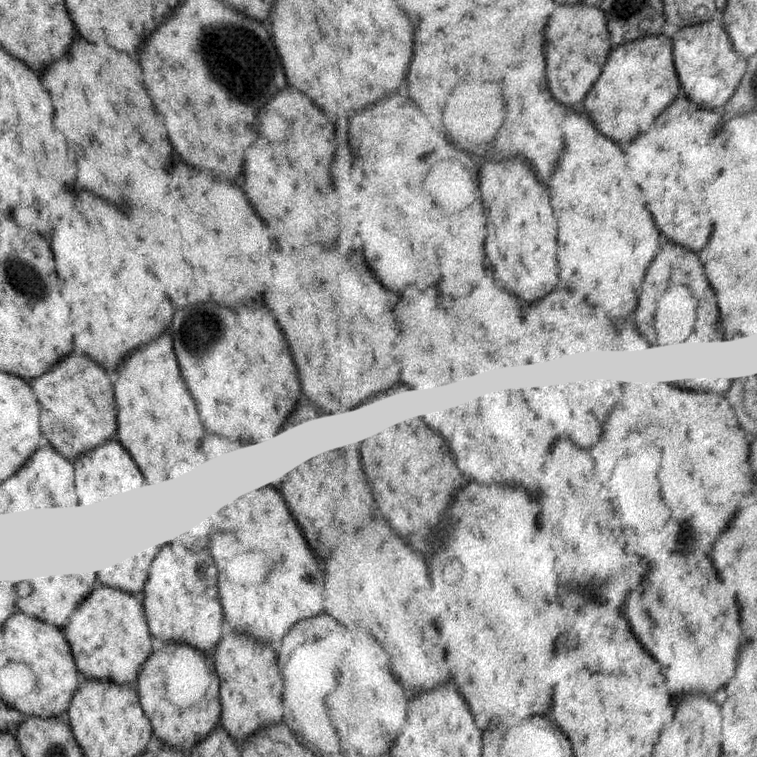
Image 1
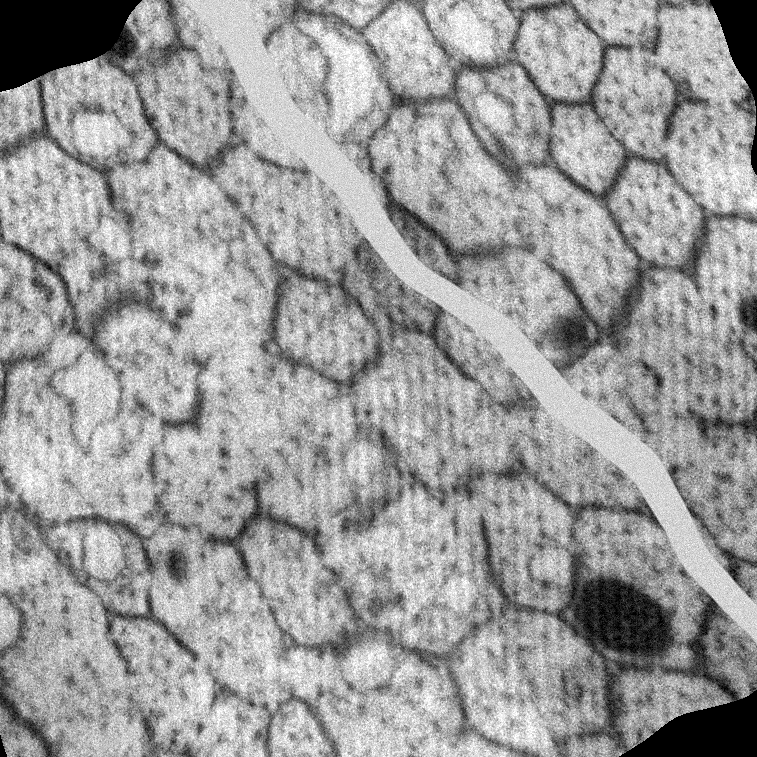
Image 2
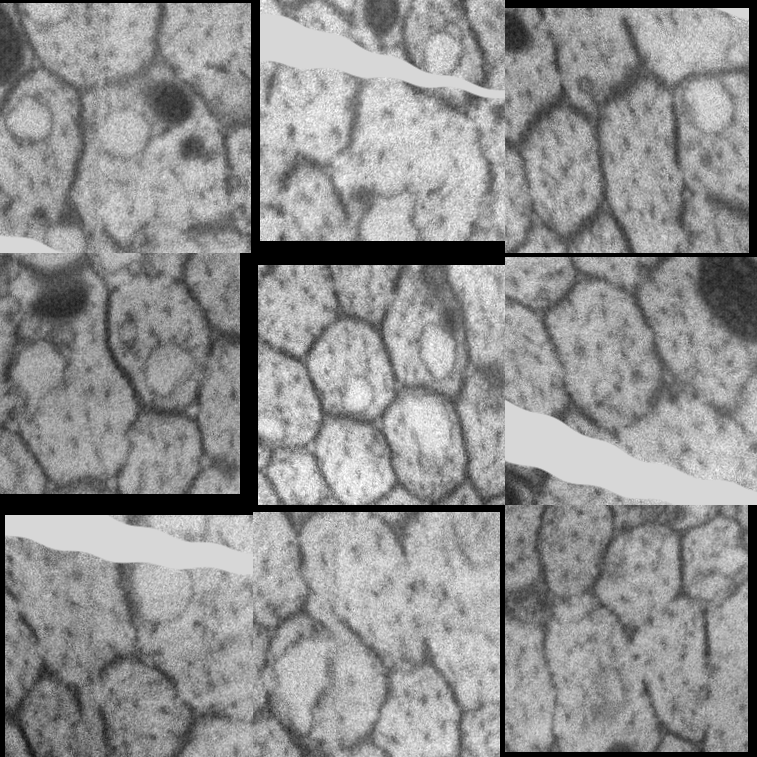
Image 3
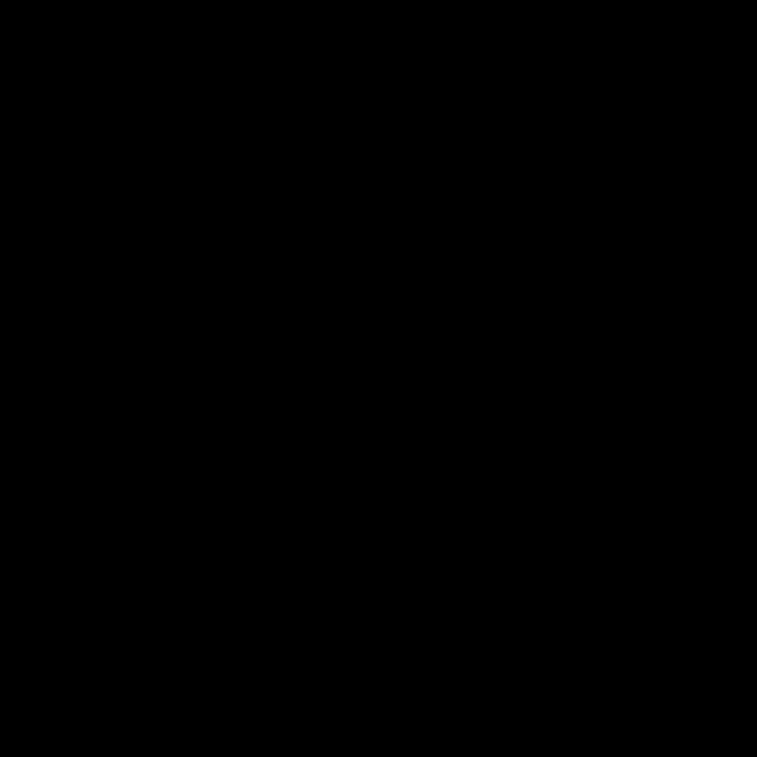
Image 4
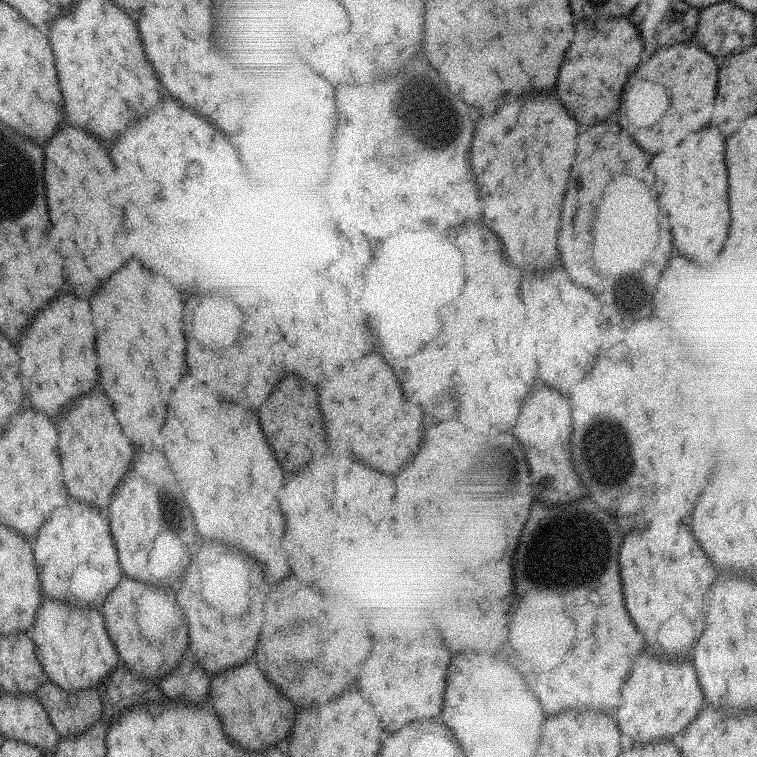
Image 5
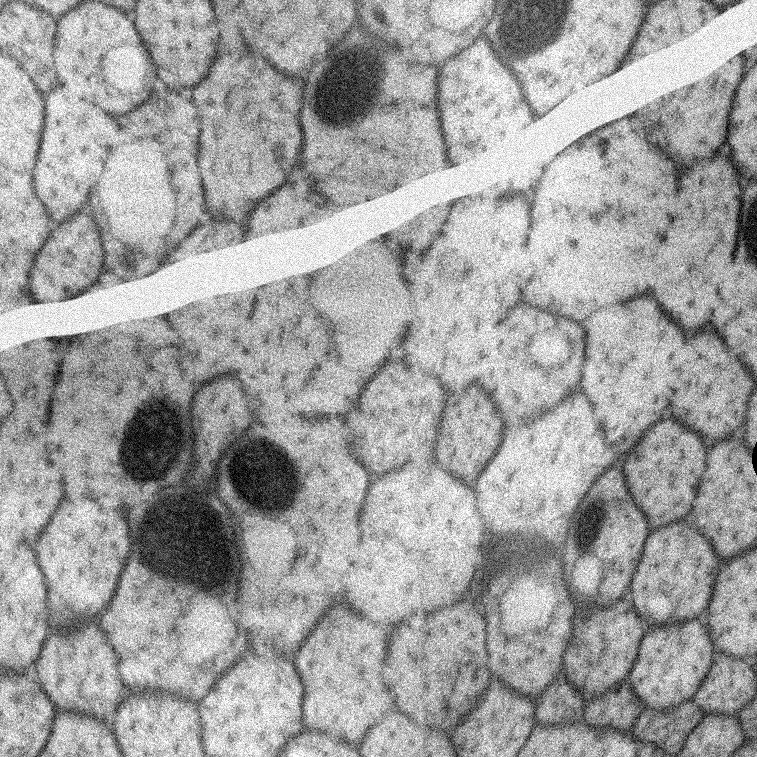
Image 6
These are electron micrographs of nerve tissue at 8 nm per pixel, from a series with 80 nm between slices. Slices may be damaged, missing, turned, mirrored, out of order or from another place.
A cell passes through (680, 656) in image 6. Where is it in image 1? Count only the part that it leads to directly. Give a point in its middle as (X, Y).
(106, 719)

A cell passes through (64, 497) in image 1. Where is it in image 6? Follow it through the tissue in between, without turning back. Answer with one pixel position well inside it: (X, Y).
(737, 507)

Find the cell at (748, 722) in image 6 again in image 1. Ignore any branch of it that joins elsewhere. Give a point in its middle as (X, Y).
(2, 755)

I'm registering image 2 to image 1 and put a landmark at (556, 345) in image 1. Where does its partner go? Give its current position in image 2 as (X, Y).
(210, 477)

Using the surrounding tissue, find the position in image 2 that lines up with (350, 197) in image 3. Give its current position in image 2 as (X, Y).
(136, 412)

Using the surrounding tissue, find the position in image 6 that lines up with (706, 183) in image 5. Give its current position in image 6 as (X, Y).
(60, 146)

